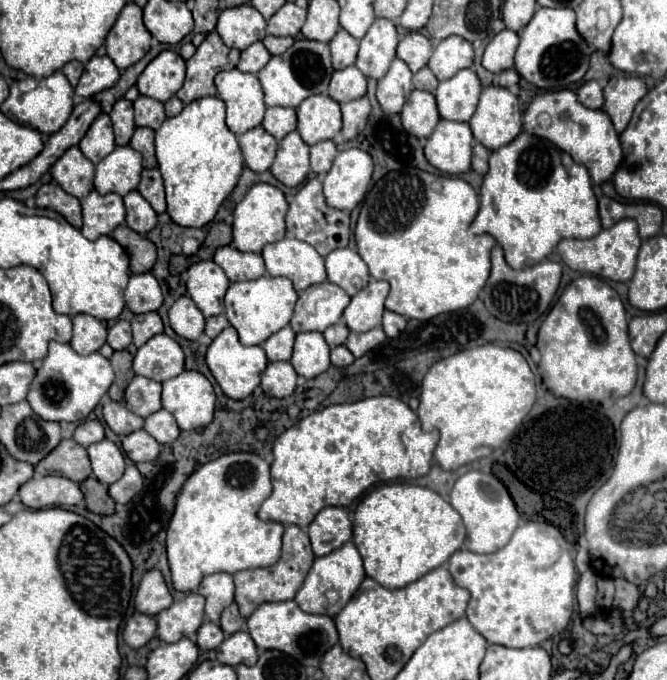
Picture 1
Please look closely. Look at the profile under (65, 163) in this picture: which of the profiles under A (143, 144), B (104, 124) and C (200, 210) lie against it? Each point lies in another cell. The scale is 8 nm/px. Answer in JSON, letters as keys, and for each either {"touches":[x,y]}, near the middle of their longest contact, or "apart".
{"A":"apart","B":{"touches":[85,155]},"C":"apart"}

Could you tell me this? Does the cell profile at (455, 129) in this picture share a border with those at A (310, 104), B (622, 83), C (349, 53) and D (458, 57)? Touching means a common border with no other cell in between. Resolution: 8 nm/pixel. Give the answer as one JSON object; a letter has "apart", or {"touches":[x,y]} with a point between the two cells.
{"A":"apart","B":"apart","C":"apart","D":"apart"}

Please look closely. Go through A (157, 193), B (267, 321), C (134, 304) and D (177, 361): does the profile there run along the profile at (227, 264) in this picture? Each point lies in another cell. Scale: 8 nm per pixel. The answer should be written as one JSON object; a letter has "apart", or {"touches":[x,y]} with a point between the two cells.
{"A":"apart","B":{"touches":[248,279]},"C":"apart","D":"apart"}

